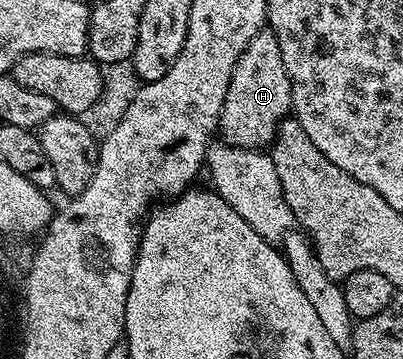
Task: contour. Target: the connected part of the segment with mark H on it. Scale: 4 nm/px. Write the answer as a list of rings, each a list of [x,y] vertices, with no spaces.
[[[268,27],[260,29],[255,35],[255,39],[251,39],[251,43],[235,63],[231,83],[227,87],[227,97],[223,99],[223,111],[219,126],[220,140],[227,145],[244,149],[264,150],[266,147],[272,146],[273,139],[277,135],[277,128],[281,126],[282,121],[290,116],[292,103],[291,83],[287,71],[283,67],[283,51],[279,51],[277,37]]]

